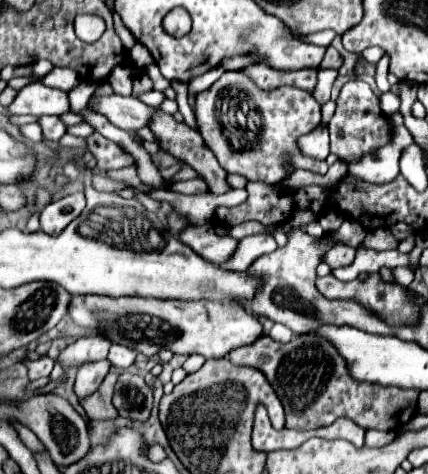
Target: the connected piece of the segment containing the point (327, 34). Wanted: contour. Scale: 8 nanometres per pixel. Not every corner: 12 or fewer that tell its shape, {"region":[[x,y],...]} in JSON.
{"region":[[333,30],[316,32],[310,36],[298,36],[298,40],[316,44],[330,46],[334,38]]}

